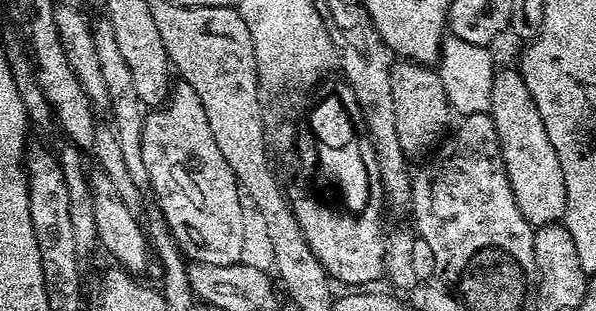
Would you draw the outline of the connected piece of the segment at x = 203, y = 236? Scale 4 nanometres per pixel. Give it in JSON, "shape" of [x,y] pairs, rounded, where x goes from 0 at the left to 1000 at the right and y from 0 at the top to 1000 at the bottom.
{"shape":[[[307,257],[297,260],[297,277],[294,267],[284,286],[280,341],[282,354],[250,350],[238,399],[238,518],[245,524],[245,553],[252,553],[248,595],[253,621],[262,621],[260,659],[273,698],[275,723],[289,749],[310,833],[374,855],[404,839],[411,826],[408,820],[411,653],[406,646],[406,601],[396,582],[386,527],[379,527],[379,511],[372,505],[366,463],[359,463],[359,424],[352,424],[346,347],[339,347],[339,322],[332,322],[326,283],[319,283],[319,270]]]}

